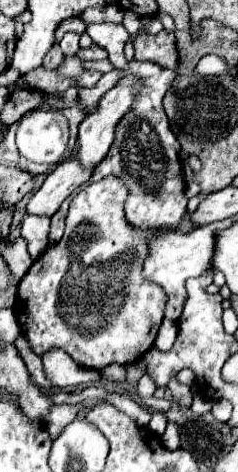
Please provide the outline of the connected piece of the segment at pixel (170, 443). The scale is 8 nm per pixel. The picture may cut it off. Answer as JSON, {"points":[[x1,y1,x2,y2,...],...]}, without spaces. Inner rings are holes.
{"points":[[168,423,166,431,164,431,164,435,162,435,162,445,164,445,166,449,170,449,170,451,174,451,174,449,180,447,180,441,178,441,178,427,176,427,176,423]]}

